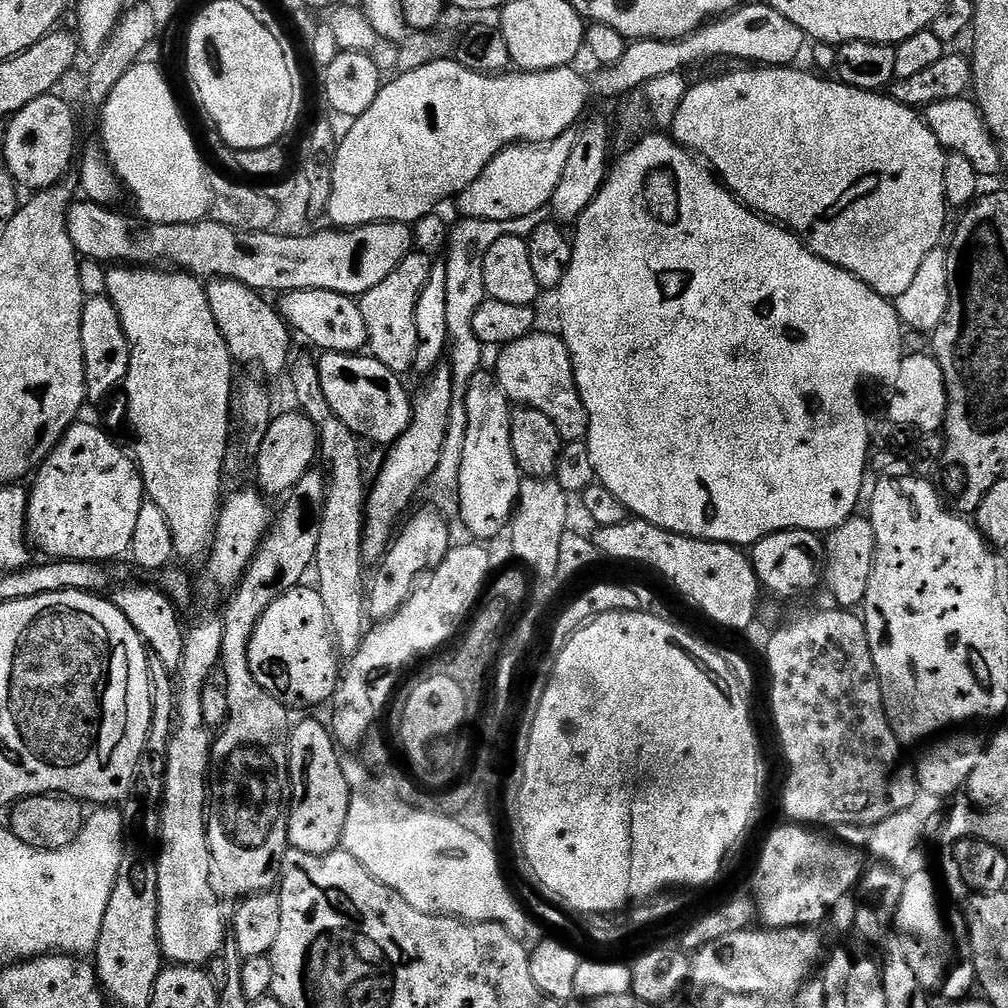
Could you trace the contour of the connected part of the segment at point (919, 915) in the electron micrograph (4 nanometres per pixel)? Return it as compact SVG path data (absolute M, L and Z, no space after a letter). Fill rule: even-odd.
M927 871L924 872L916 872L905 879L894 928L901 932L904 954L920 985L932 994L944 988L945 1001L963 1000L976 984L976 968L971 962L956 964L956 940L948 933L936 881Z

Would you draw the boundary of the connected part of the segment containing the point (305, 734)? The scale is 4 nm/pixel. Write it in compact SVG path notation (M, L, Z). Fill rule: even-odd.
M304 720L297 728L295 725L291 729L288 741L288 843L295 851L325 856L341 847L352 789L344 777L344 765L339 754L331 731L325 725L323 728L318 721Z

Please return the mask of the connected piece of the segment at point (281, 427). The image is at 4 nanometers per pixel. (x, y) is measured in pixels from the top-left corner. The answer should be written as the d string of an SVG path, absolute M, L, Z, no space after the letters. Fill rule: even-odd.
M299 410L284 412L273 419L270 430L266 430L266 438L262 438L262 450L258 450L258 458L254 465L254 477L260 485L259 491L265 497L283 497L289 493L299 479L314 468L318 460L320 440L316 428L310 418Z

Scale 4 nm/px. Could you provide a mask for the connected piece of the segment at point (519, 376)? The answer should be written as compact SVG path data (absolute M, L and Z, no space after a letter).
M540 331L503 345L494 375L513 405L542 410L558 426L558 434L565 442L584 440L588 435L588 415L574 378L572 355L559 335Z

